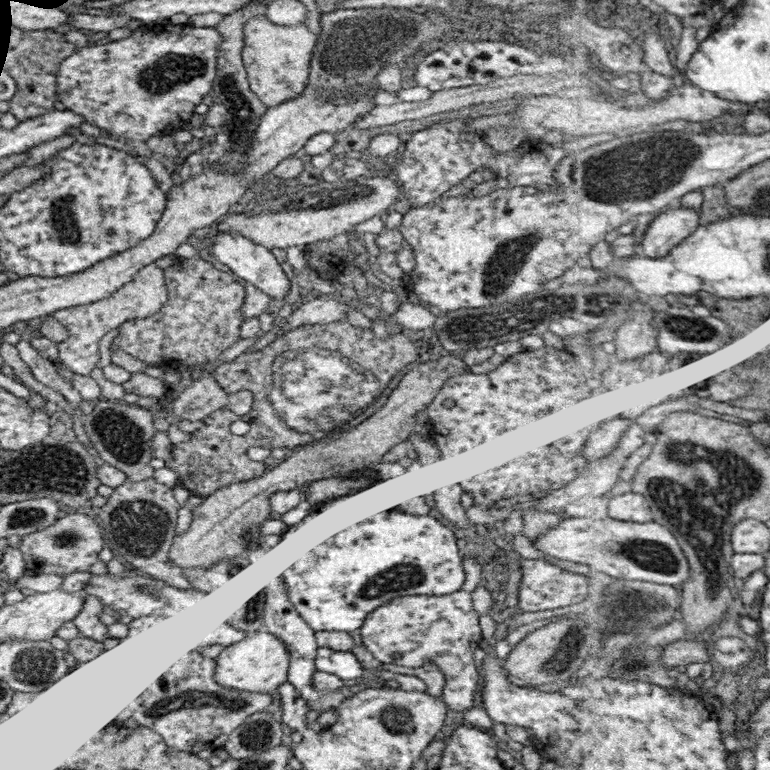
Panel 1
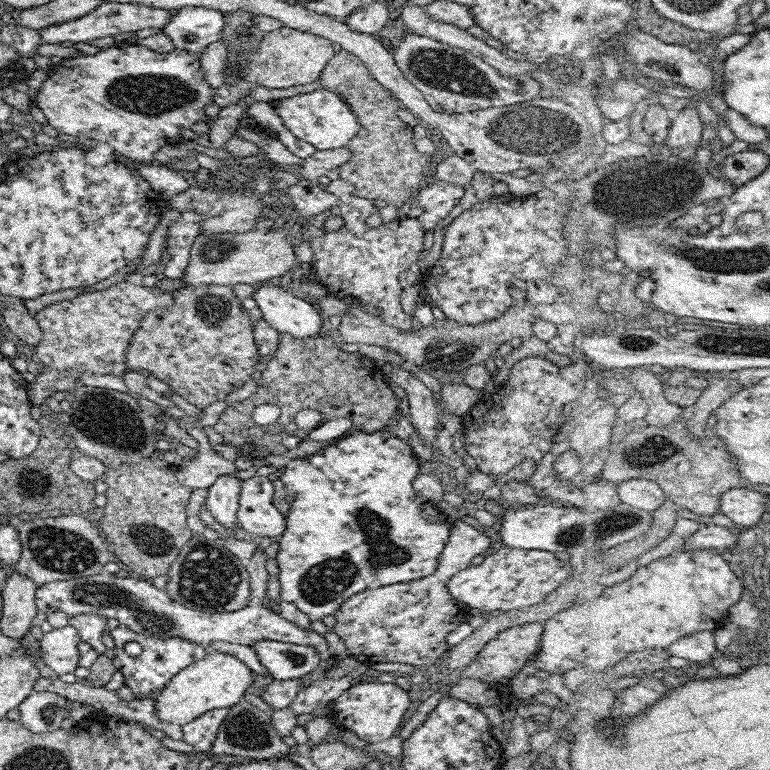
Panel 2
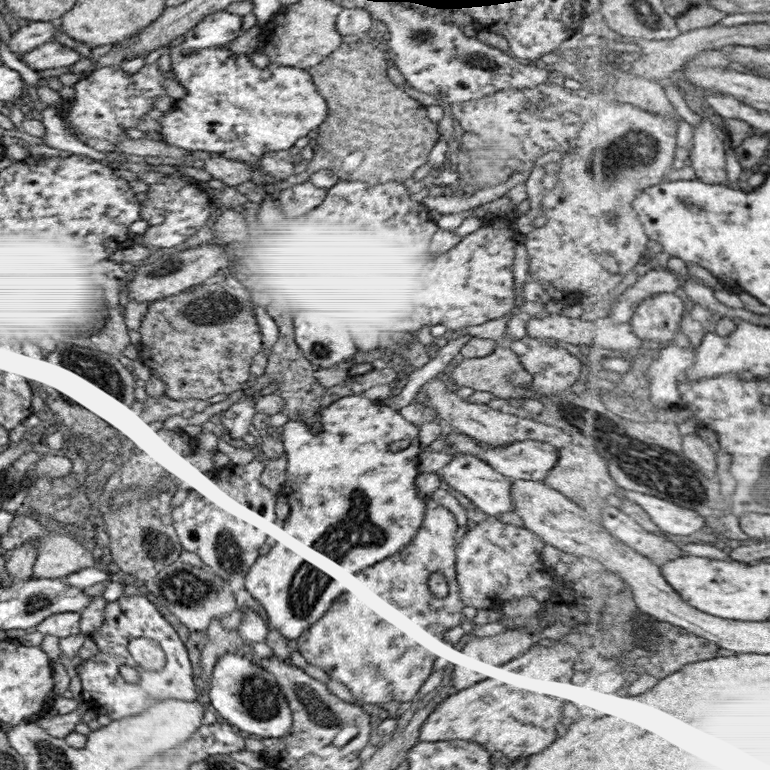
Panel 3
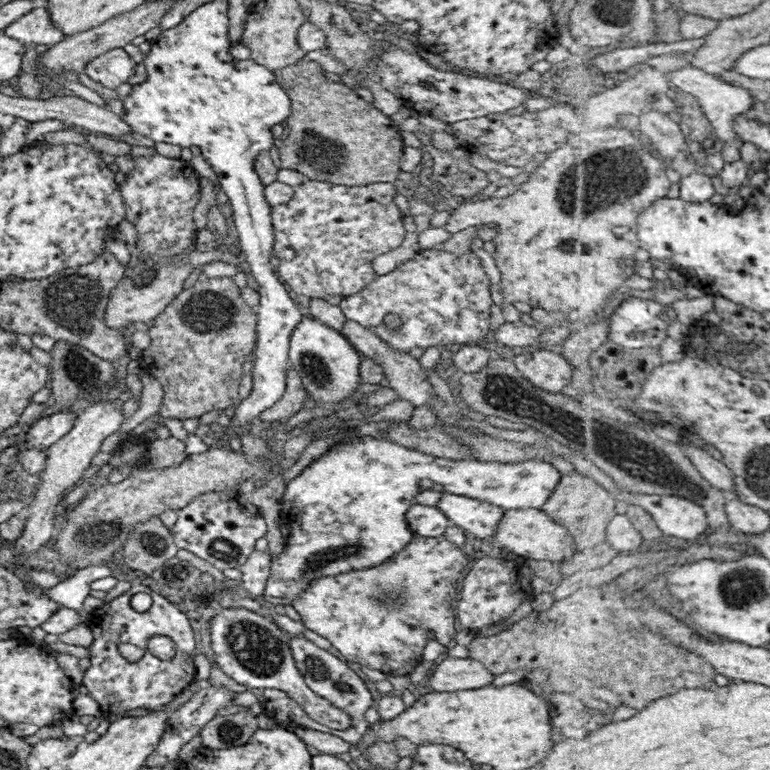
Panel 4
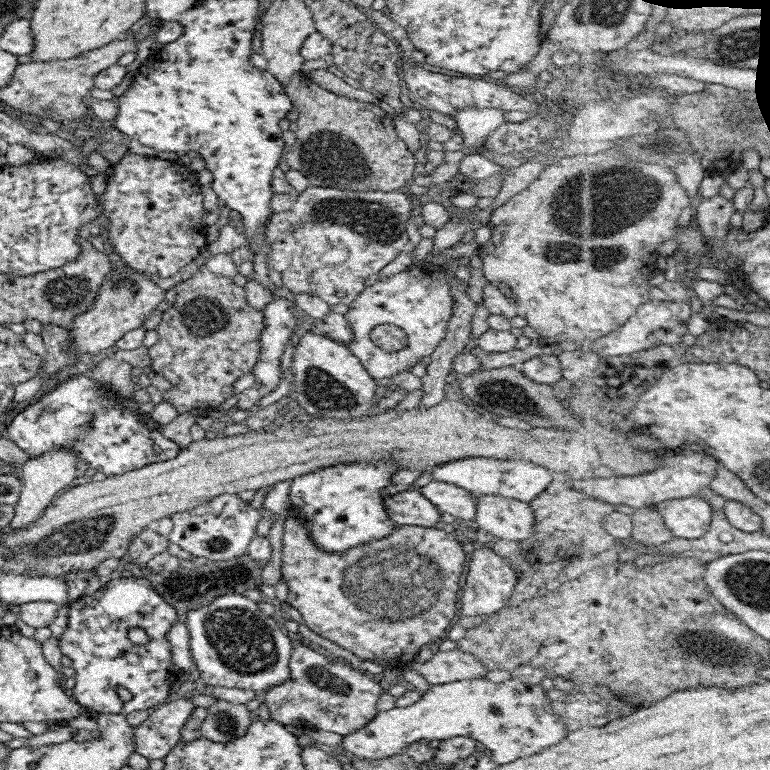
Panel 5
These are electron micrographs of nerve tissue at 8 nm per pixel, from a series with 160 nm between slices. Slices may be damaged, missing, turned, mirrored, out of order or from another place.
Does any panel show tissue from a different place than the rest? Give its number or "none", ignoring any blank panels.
none

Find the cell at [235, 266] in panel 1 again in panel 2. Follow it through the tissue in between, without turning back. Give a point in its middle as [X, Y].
[289, 313]

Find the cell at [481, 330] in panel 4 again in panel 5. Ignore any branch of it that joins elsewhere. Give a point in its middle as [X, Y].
[420, 300]

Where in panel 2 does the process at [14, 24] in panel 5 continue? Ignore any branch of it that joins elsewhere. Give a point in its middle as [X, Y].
[111, 19]

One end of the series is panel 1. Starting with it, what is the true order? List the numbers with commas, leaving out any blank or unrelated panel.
1, 2, 3, 4, 5

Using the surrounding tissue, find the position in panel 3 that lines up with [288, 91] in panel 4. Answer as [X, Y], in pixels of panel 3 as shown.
[317, 88]

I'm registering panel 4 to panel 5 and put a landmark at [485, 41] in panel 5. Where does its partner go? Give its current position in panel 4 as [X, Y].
[478, 44]

